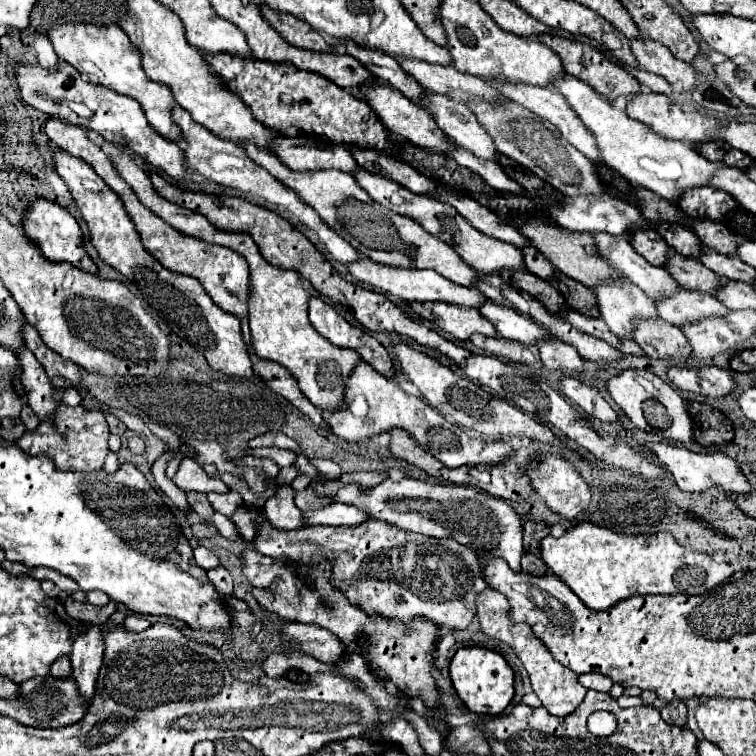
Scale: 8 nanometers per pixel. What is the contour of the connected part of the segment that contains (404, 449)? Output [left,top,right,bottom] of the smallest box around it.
[390,428,460,484]

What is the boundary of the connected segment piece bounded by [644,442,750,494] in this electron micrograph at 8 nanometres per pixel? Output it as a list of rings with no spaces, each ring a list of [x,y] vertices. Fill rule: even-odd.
[[[644,442],[644,446],[650,448],[660,458],[660,462],[672,472],[680,490],[704,492],[708,488],[718,488],[722,492],[740,492],[740,494],[750,492],[750,484],[740,472],[740,466],[724,452],[692,452],[688,448],[670,442]]]

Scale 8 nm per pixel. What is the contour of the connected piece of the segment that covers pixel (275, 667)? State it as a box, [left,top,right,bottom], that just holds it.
[262,654,292,676]

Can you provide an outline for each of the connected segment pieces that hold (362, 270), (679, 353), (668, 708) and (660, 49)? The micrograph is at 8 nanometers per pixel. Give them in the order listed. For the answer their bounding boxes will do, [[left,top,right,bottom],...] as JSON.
[[346,258,486,308],[632,318,692,360],[660,702,686,726],[630,38,696,92]]

